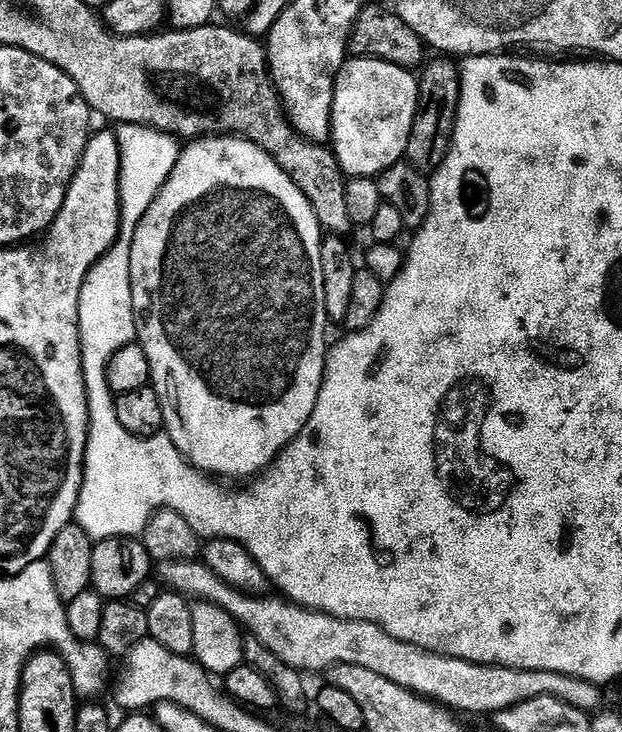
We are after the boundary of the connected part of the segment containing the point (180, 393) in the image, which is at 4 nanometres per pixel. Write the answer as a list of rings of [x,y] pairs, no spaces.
[[[235,137],[205,138],[189,143],[181,151],[172,179],[165,184],[159,199],[136,228],[134,238],[136,241],[130,244],[132,303],[136,305],[140,323],[138,340],[152,364],[151,383],[164,402],[167,435],[190,464],[213,478],[229,476],[232,480],[244,480],[259,472],[267,473],[285,455],[286,449],[301,439],[300,431],[313,423],[328,371],[330,309],[326,302],[324,273],[326,236],[312,204],[288,177],[286,170],[278,166],[276,159],[258,145]]]

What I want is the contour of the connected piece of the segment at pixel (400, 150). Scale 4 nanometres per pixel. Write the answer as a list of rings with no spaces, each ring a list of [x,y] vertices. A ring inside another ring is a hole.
[[[352,58],[340,69],[332,103],[330,147],[336,153],[340,169],[348,178],[379,178],[395,168],[409,155],[416,121],[422,111],[422,84],[411,71],[390,62]]]

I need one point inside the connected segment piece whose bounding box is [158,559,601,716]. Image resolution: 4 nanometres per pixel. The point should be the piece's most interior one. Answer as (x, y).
(308, 640)

